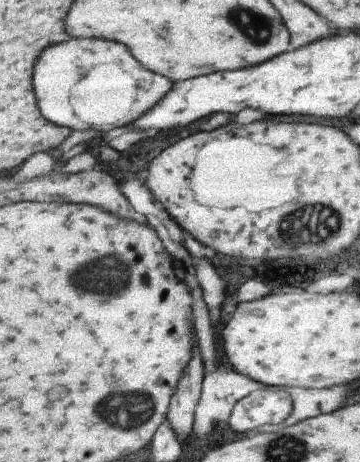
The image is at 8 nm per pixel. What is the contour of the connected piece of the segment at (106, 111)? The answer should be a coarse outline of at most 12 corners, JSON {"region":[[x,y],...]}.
{"region":[[71,38],[33,76],[45,118],[122,131],[173,89],[125,44]]}

